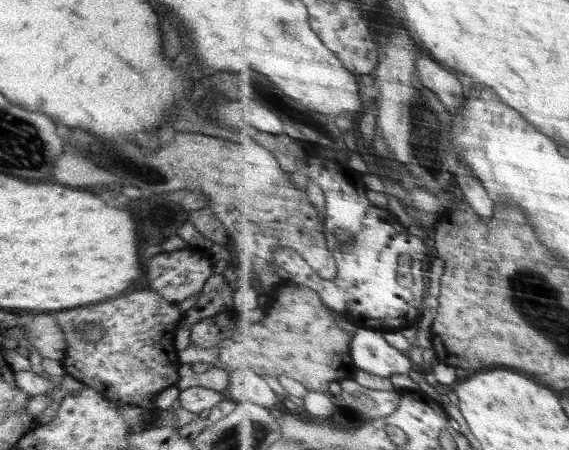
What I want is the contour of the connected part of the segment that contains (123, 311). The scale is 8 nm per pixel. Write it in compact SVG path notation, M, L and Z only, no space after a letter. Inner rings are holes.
M136 291L126 297L110 299L108 303L98 303L98 305L88 305L88 307L74 307L68 311L46 311L56 319L65 335L65 356L61 360L64 369L74 379L81 381L85 386L95 389L106 399L117 403L125 424L130 433L138 433L146 428L153 427L153 417L158 413L158 409L153 404L156 393L174 386L178 381L179 359L177 350L174 348L174 335L178 329L178 323L185 312L179 310L178 302L166 301L159 293L154 291ZM100 323L104 327L104 335L99 340L86 341L81 336L81 331L86 325Z

